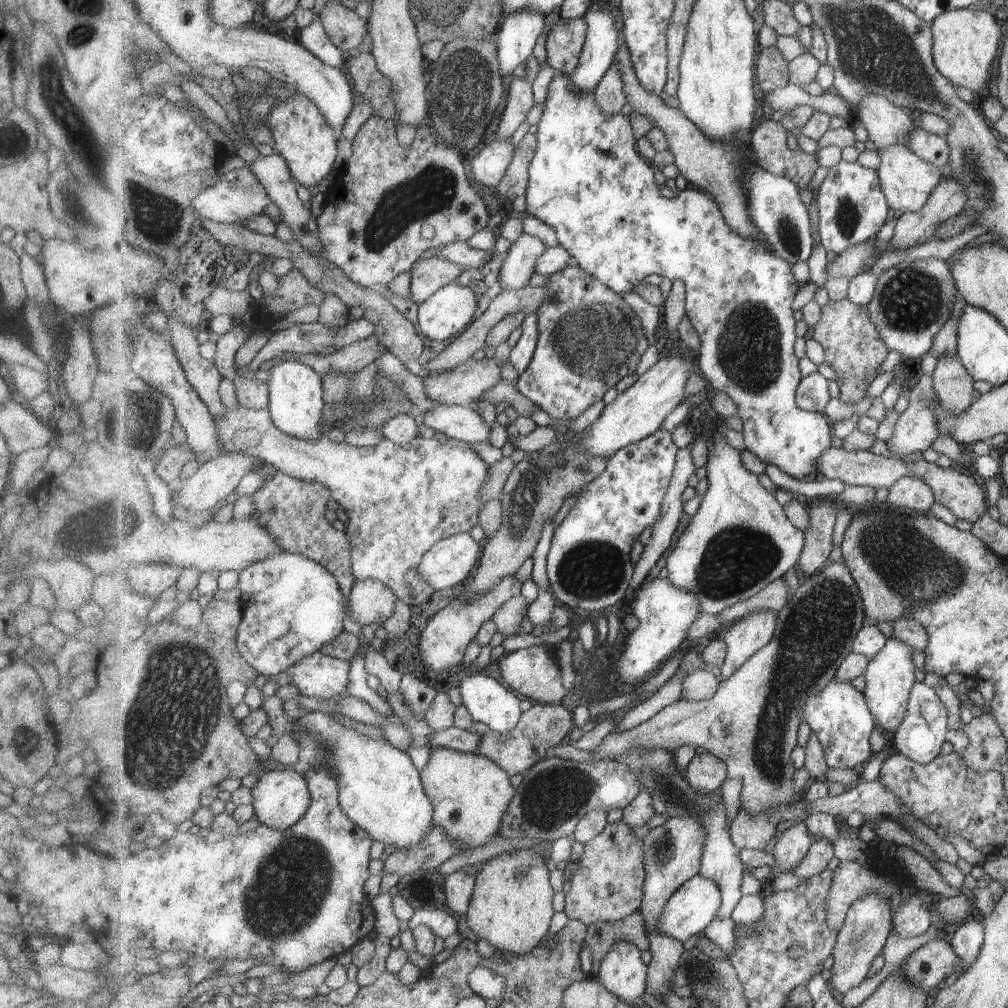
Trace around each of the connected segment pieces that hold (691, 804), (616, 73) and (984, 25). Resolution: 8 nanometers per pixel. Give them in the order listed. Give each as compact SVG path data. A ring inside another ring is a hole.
M635 750L629 754L623 754L616 762L629 766L635 776L643 784L643 789L653 796L653 808L657 814L666 814L667 819L677 817L695 818L699 820L707 830L707 842L703 852L700 875L711 878L717 882L723 896L723 906L719 911L719 917L728 918L733 914L735 907L743 899L743 881L745 866L741 860L741 849L733 842L730 834L730 824L727 820L725 800L721 793L701 794L697 788L686 778L683 770L677 766L674 753L669 750Z
M616 62L609 72L603 76L603 80L599 82L599 86L594 91L597 104L601 106L601 110L605 114L621 114L623 106L628 103L625 94L625 82L623 82L623 74L619 70L619 64Z
M971 7L947 11L932 23L934 34L933 58L939 72L956 86L970 88L973 92L985 90L993 82L995 62L1003 46L1003 28L991 10L971 10Z

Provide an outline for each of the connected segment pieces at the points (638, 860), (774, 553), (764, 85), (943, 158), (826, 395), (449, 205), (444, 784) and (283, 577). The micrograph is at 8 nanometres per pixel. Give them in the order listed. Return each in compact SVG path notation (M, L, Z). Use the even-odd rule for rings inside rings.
M625 821L608 824L607 828L585 845L585 854L581 858L581 868L570 880L570 891L565 894L565 914L587 926L596 922L617 922L640 911L644 899L644 886L647 878L645 866L645 844L639 840Z
M716 426L707 432L701 436L709 446L709 462L706 464L708 489L699 512L691 517L668 556L666 568L667 577L677 588L689 590L697 596L703 613L717 615L737 602L753 598L770 582L784 578L791 568L797 566L805 544L805 533L785 517L785 508L774 494L763 488L758 476L743 466L741 455L744 452L727 444Z
M762 47L757 60L757 84L759 89L769 93L789 84L791 62L777 47Z
M917 125L913 134L909 136L907 146L923 160L936 164L940 169L946 171L951 152L947 138L931 134Z
M817 372L804 377L797 389L797 404L807 412L824 413L832 399L830 380Z
M376 116L369 118L367 122L361 127L358 133L354 136L354 153L349 160L348 166L345 168L346 173L341 175L343 196L339 200L335 200L333 204L329 203L325 206L321 215L317 218L319 224L319 238L323 241L323 254L321 256L329 262L339 266L343 272L353 281L363 286L363 288L377 290L379 287L387 287L389 283L393 282L400 274L411 272L413 266L421 258L421 254L425 250L433 250L439 246L447 246L454 242L465 242L471 236L475 236L477 232L481 232L483 228L487 228L494 221L489 215L487 204L483 202L483 198L477 194L477 190L473 188L473 184L469 182L469 178L465 176L465 164L463 164L464 153L457 152L455 148L447 146L445 142L439 142L439 138L433 134L433 130L429 126L423 124L417 128L414 141L411 145L405 146L397 140L397 128L394 128L394 120L389 120L383 116Z
M432 748L429 764L420 771L435 808L434 825L441 826L451 840L461 842L463 849L473 849L499 837L503 818L517 792L504 768L478 753Z
M283 551L279 556L255 562L240 573L239 603L243 618L238 632L238 646L249 664L266 678L273 678L301 662L303 658L319 652L323 646L337 640L344 630L348 615L347 596L332 572L324 565L301 554Z

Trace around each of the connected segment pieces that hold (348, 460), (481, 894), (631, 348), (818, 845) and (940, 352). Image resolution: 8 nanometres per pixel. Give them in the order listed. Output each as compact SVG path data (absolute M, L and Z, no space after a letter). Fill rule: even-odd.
M240 405L235 409L227 407L225 414L217 416L214 420L225 451L253 456L263 464L274 466L277 472L327 486L331 498L336 500L349 518L345 531L352 544L352 569L355 580L380 580L410 608L427 602L429 596L433 596L437 591L419 572L423 556L440 540L467 533L480 524L483 508L481 490L489 480L490 466L468 442L449 437L442 441L421 436L404 445L395 444L384 437L377 446L369 448L357 448L345 442L335 443L327 437L309 442L283 434L275 426L268 408L256 410Z
M517 849L487 861L476 873L466 924L477 937L488 941L492 950L529 954L547 940L556 915L549 872L547 862L536 849Z
M579 265L567 266L565 270L556 272L550 276L546 286L553 292L553 298L537 312L540 332L538 345L529 368L519 374L515 384L525 398L529 398L549 416L559 420L575 420L602 400L607 390L615 387L622 378L636 373L643 355L651 348L651 342L639 316L625 302L624 295L617 294Z
M815 839L811 845L807 856L797 867L790 870L791 874L803 877L805 880L813 878L821 874L823 870L827 870L829 862L836 857L833 844L827 839Z
M959 297L957 304L955 304L955 310L953 310L953 316L936 334L930 353L933 356L937 356L938 359L943 358L943 356L955 356L958 354L959 318L961 318L961 314L963 314L967 304L968 302L964 298Z

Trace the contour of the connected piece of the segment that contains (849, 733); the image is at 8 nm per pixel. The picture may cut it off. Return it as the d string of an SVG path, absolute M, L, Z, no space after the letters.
M833 678L823 688L823 692L807 702L803 708L802 720L819 737L829 767L857 770L859 764L863 766L873 758L869 734L873 734L873 730L878 728L877 720L869 708L864 692L857 690L850 682L839 682L837 678Z

